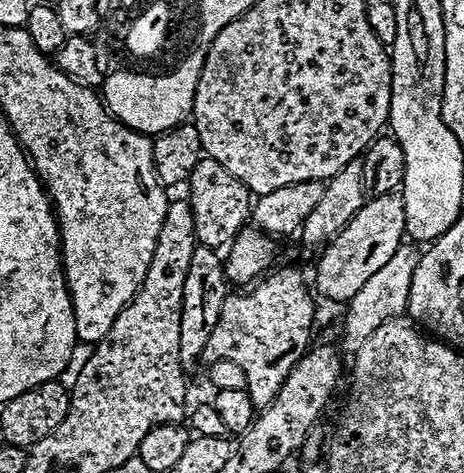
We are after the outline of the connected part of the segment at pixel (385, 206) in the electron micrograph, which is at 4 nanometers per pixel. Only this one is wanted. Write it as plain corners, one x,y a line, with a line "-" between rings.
396,192
369,197
361,210
346,223
340,233
323,247
324,255
321,256
320,263
316,266
315,293
319,297
321,294
324,298
333,298
341,304
347,303
358,292
358,288
362,288
362,284
366,284
366,280
370,280
370,276
374,276
374,272
378,272
378,268
382,268
382,264
386,264
386,260
394,256
394,252
400,249
405,238
403,197

